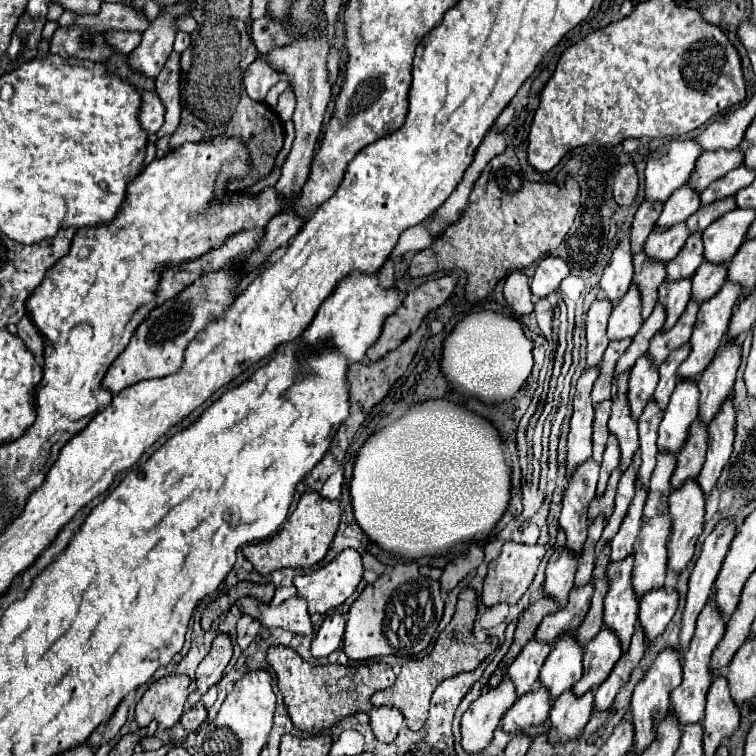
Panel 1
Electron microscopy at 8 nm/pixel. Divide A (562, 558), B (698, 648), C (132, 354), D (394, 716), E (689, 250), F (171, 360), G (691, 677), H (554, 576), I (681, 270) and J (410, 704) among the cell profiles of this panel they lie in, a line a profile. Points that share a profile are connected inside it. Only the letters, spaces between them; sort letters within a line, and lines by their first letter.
A H
B G
C F
D
E I
J

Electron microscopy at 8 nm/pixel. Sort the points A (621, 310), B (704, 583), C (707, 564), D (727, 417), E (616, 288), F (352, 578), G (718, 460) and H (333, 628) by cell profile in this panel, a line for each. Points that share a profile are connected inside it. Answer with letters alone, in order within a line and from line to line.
A
B C
D G
E
F
H

